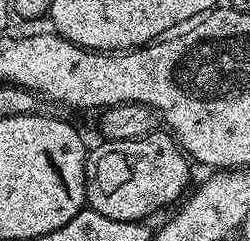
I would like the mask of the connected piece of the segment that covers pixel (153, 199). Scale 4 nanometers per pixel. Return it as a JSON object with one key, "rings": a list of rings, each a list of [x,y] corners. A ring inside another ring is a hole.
{"rings":[[[162,130],[135,140],[98,142],[86,158],[86,203],[113,220],[149,221],[153,212],[183,199],[182,191],[191,187],[190,167],[178,141]]]}

